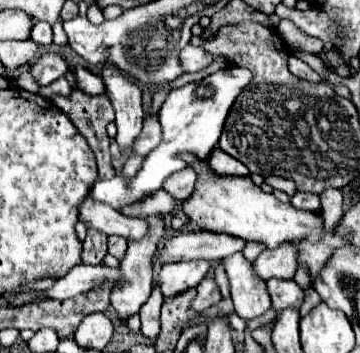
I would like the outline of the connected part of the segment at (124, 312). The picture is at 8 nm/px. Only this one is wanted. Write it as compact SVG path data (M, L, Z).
M150 215L150 217L144 217L144 221L148 223L148 235L144 235L140 241L134 241L134 239L128 239L128 251L124 255L124 259L120 261L120 273L122 273L122 283L118 287L112 289L112 297L110 297L110 303L118 315L120 321L128 321L128 317L136 315L138 309L146 303L146 299L150 297L152 293L152 287L154 287L154 271L152 271L152 257L158 249L158 243L160 239L164 237L164 219L162 215Z

